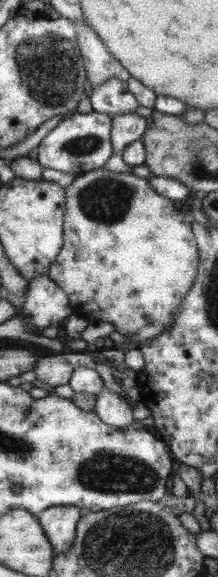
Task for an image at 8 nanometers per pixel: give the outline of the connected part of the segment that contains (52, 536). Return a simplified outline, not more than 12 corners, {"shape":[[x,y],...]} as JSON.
{"shape":[[59,505],[37,514],[55,553],[71,550],[81,509]]}

